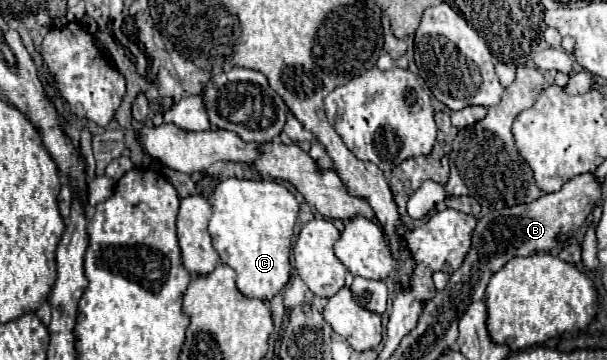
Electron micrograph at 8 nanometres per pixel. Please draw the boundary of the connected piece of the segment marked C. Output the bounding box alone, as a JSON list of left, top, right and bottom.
[208,176,300,300]

